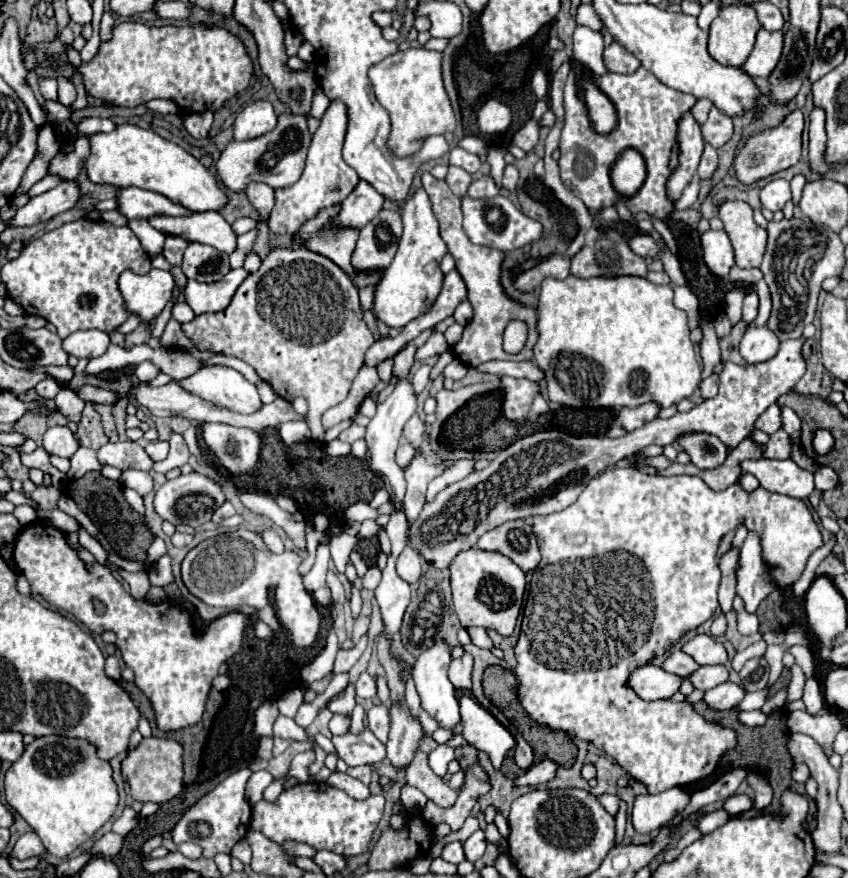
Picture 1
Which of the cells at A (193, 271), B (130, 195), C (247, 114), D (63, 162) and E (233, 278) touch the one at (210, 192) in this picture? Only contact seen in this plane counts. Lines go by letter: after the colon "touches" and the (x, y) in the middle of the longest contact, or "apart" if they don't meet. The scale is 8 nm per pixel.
A: apart
B: touches (162, 194)
C: apart
D: touches (90, 150)
E: apart

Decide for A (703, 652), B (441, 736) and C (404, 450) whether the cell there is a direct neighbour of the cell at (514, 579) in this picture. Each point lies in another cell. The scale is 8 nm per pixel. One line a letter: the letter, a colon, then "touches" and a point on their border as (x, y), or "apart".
A: apart
B: apart
C: apart

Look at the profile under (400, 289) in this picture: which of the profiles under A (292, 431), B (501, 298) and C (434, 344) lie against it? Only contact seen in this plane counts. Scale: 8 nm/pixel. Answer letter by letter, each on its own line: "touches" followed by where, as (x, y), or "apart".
A: apart
B: touches (435, 217)
C: apart

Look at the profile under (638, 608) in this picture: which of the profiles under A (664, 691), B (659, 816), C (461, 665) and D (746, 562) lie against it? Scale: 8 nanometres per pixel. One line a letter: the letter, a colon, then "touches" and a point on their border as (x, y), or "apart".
A: touches (637, 693)
B: touches (667, 789)
C: apart
D: touches (762, 559)

